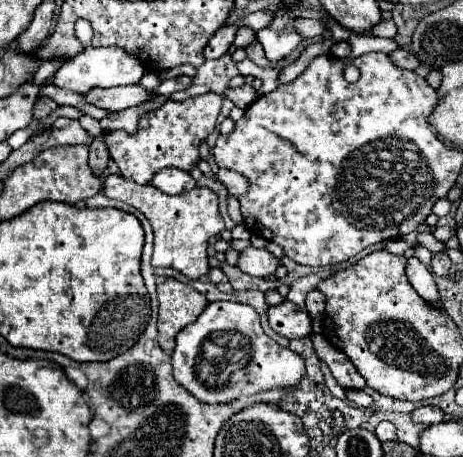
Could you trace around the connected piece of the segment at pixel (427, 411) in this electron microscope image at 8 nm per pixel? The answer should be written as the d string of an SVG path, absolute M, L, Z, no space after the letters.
M419 407L411 413L411 419L415 423L423 423L423 425L435 425L441 423L445 419L445 413L439 407Z

